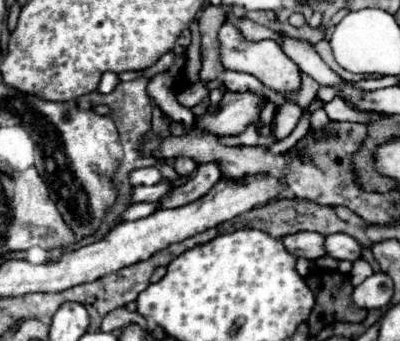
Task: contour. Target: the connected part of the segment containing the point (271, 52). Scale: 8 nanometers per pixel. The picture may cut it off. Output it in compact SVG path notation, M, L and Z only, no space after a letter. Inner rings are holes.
M229 21L219 29L219 41L221 41L221 61L223 61L225 69L255 75L263 85L267 85L269 89L273 89L277 93L295 93L301 89L299 65L293 63L275 41L271 41L271 39L257 41L257 43L245 41L241 37L241 33Z

